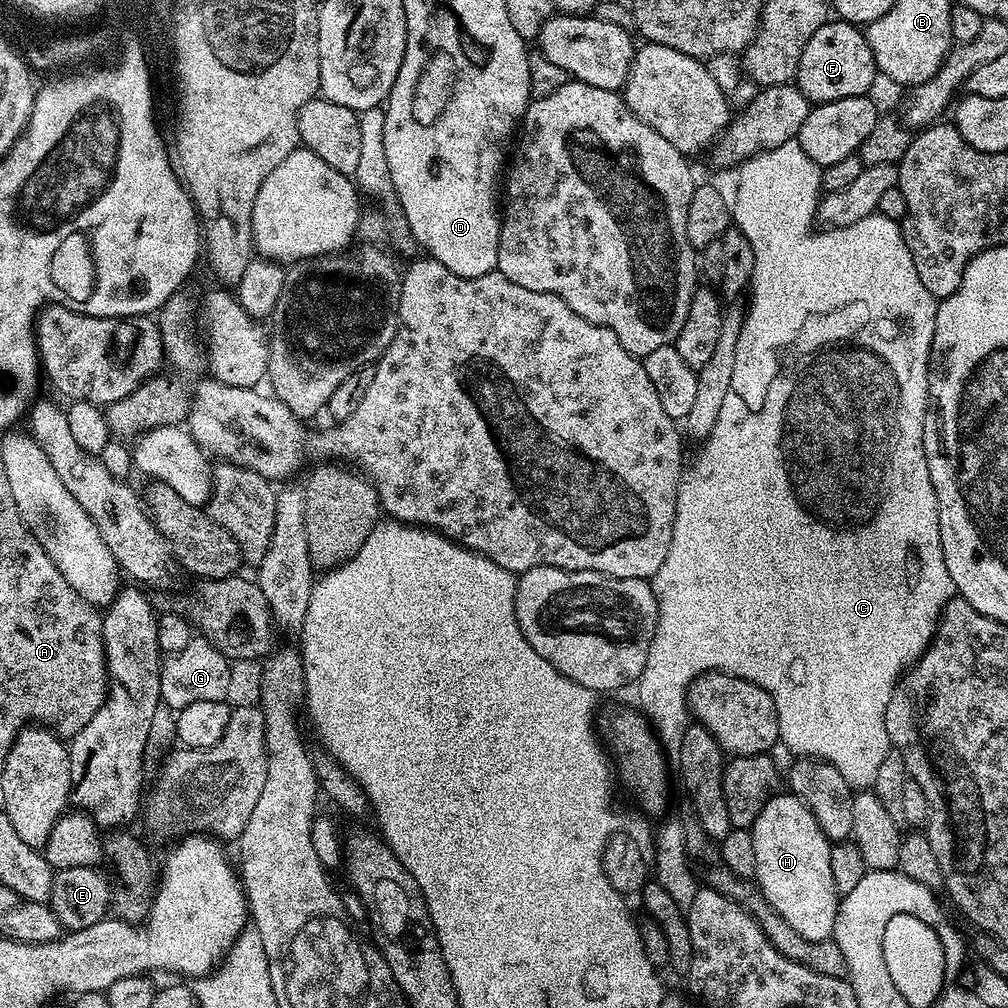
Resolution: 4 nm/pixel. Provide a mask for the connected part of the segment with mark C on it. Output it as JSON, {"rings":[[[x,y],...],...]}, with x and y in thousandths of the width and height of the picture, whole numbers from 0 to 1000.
{"rings":[[[789,138],[789,139],[781,139],[781,140],[780,140],[780,141],[776,141],[776,145],[768,145],[768,146],[767,146],[767,147],[765,147],[765,148],[764,148],[764,149],[760,149],[760,150],[759,150],[759,151],[753,151],[753,152],[752,152],[752,153],[751,153],[751,154],[750,154],[750,155],[745,155],[745,157],[744,157],[744,158],[742,158],[742,159],[739,159],[739,160],[737,160],[737,162],[735,162],[735,163],[734,163],[734,164],[733,164],[733,167],[732,167],[732,170],[734,170],[734,177],[732,177],[732,178],[731,178],[731,179],[730,179],[730,180],[729,180],[729,183],[728,183],[728,185],[729,185],[729,186],[731,186],[731,187],[732,187],[732,188],[733,188],[733,188],[734,188],[734,206],[724,206],[724,209],[725,209],[725,212],[726,212],[726,216],[727,216],[727,217],[729,217],[729,216],[731,216],[731,215],[732,215],[732,214],[734,214],[734,220],[733,220],[733,222],[732,222],[732,223],[731,223],[731,224],[729,224],[729,225],[731,225],[731,226],[734,226],[734,227],[735,227],[735,228],[736,228],[736,232],[740,232],[740,236],[744,236],[744,244],[748,244],[748,272],[747,272],[747,273],[746,273],[746,280],[745,280],[745,283],[744,283],[744,295],[745,295],[745,294],[746,294],[746,299],[744,299],[744,300],[743,300],[743,302],[740,302],[740,313],[739,313],[739,314],[738,314],[738,322],[737,322],[737,323],[736,323],[736,327],[735,327],[735,328],[734,328],[734,334],[733,334],[733,335],[732,335],[732,347],[731,347],[731,348],[730,348],[730,350],[729,350],[729,351],[728,351],[728,372],[726,372],[726,373],[725,373],[725,375],[724,375],[724,387],[720,387],[720,395],[719,395],[719,396],[718,396],[718,398],[716,398],[716,407],[715,407],[715,409],[713,409],[713,410],[712,410],[712,419],[708,419],[708,427],[707,427],[707,428],[706,428],[706,429],[705,429],[705,431],[703,431],[703,432],[702,432],[702,435],[701,435],[701,437],[699,437],[699,438],[697,438],[697,440],[696,440],[696,444],[698,444],[698,448],[694,448],[694,449],[692,449],[692,450],[691,450],[691,452],[690,452],[690,457],[688,457],[688,458],[688,458],[688,460],[687,460],[687,457],[686,457],[686,459],[684,459],[684,460],[683,460],[683,461],[682,461],[682,463],[680,463],[680,464],[679,464],[679,465],[678,465],[678,468],[677,468],[677,471],[676,471],[676,473],[675,473],[675,485],[674,485],[674,486],[673,486],[673,494],[672,494],[672,495],[671,495],[671,513],[670,513],[670,514],[669,514],[669,526],[668,526],[668,527],[667,527],[667,533],[666,533],[666,534],[665,534],[665,546],[661,546],[661,555],[659,555],[659,557],[657,557],[657,562],[653,562],[653,569],[649,569],[649,570],[648,570],[648,571],[647,571],[647,574],[646,574],[646,576],[645,576],[645,578],[646,578],[646,580],[647,580],[647,584],[648,584],[648,585],[649,585],[649,593],[650,593],[650,594],[651,594],[651,596],[652,596],[652,597],[653,597],[653,621],[652,621],[652,622],[651,622],[651,624],[650,624],[650,625],[649,625],[649,633],[648,633],[648,634],[647,634],[647,636],[646,636],[646,637],[645,637],[645,649],[641,649],[641,661],[640,661],[640,662],[639,662],[639,664],[638,664],[638,665],[637,665],[637,669],[636,669],[636,670],[635,670],[635,674],[634,674],[634,675],[632,675],[632,676],[631,676],[631,678],[630,678],[630,680],[629,680],[629,686],[631,686],[631,690],[632,690],[632,692],[633,692],[633,693],[635,693],[635,698],[634,698],[634,697],[633,697],[633,702],[634,702],[634,705],[636,705],[636,706],[638,706],[638,707],[639,707],[639,709],[640,709],[640,710],[642,710],[642,711],[643,711],[643,713],[644,713],[644,715],[645,715],[645,717],[646,717],[646,720],[647,720],[647,722],[648,722],[648,723],[649,723],[649,725],[650,725],[650,726],[651,726],[651,731],[652,731],[652,732],[654,732],[654,734],[655,734],[655,741],[656,741],[656,742],[658,742],[658,743],[659,743],[659,745],[660,745],[660,747],[662,747],[662,749],[663,749],[663,750],[664,750],[664,751],[667,751],[667,752],[671,752],[671,751],[674,751],[674,748],[675,748],[675,745],[676,745],[676,744],[677,744],[677,731],[679,731],[679,730],[680,730],[680,728],[681,728],[681,724],[682,724],[682,722],[683,722],[683,720],[684,720],[684,717],[685,717],[685,707],[684,707],[684,704],[683,704],[683,683],[684,683],[684,682],[685,682],[685,681],[686,681],[686,679],[687,679],[687,676],[688,676],[688,675],[689,675],[689,674],[690,674],[690,672],[692,672],[692,671],[697,671],[697,670],[698,670],[698,668],[699,668],[699,667],[719,667],[719,668],[720,668],[720,669],[724,669],[724,670],[725,670],[725,671],[731,671],[731,672],[732,672],[732,673],[736,673],[736,674],[737,674],[737,675],[739,675],[739,676],[740,676],[740,677],[744,677],[744,678],[745,678],[745,679],[747,679],[747,680],[748,680],[748,681],[756,681],[756,685],[760,685],[760,688],[764,688],[764,692],[765,692],[765,693],[766,693],[766,695],[767,695],[767,696],[768,696],[768,700],[769,700],[769,701],[770,701],[770,712],[769,712],[769,715],[768,715],[768,722],[769,722],[769,725],[770,725],[770,726],[771,726],[771,727],[772,727],[772,734],[773,734],[773,737],[774,737],[774,734],[775,734],[775,736],[776,736],[776,737],[778,737],[778,738],[779,738],[779,740],[780,740],[780,741],[782,741],[782,742],[783,742],[783,744],[784,744],[784,745],[786,745],[786,746],[787,746],[787,748],[788,748],[788,749],[787,749],[787,751],[790,751],[790,752],[805,752],[805,753],[808,753],[808,754],[818,754],[818,755],[819,755],[819,756],[823,756],[823,760],[827,760],[827,764],[831,764],[831,765],[832,765],[832,766],[833,766],[833,767],[834,767],[834,768],[835,768],[835,772],[839,772],[839,776],[840,776],[840,777],[841,777],[841,778],[842,778],[842,779],[843,779],[843,781],[845,781],[845,782],[846,782],[846,784],[861,784],[861,783],[864,783],[864,781],[865,781],[865,777],[866,777],[866,776],[867,776],[867,772],[871,772],[871,763],[872,763],[872,762],[874,762],[874,761],[875,761],[875,755],[877,755],[877,753],[878,753],[878,752],[879,752],[879,748],[880,748],[880,747],[881,747],[881,746],[883,746],[883,745],[886,745],[886,740],[885,740],[885,733],[883,733],[883,731],[882,731],[882,730],[881,730],[881,729],[880,729],[880,728],[879,728],[879,700],[883,700],[883,688],[887,688],[887,681],[888,681],[888,680],[889,680],[889,678],[891,678],[891,676],[892,676],[892,675],[893,675],[893,673],[894,673],[894,671],[896,671],[896,670],[897,670],[897,668],[898,668],[898,667],[900,667],[900,666],[901,666],[901,664],[902,664],[902,663],[904,663],[904,662],[905,662],[905,660],[906,660],[906,659],[908,659],[908,658],[909,658],[909,656],[910,656],[910,655],[912,655],[912,654],[913,654],[913,651],[914,651],[914,650],[915,650],[915,649],[916,649],[916,648],[917,648],[917,646],[918,646],[918,645],[919,645],[919,644],[921,644],[921,643],[922,643],[922,642],[923,642],[923,640],[924,640],[924,637],[925,637],[925,632],[926,632],[926,631],[928,631],[928,630],[929,630],[929,625],[930,625],[930,622],[931,622],[931,620],[932,620],[932,618],[933,618],[933,610],[934,610],[934,609],[935,609],[935,605],[936,605],[936,604],[937,604],[937,602],[938,602],[938,601],[938,601],[938,597],[942,597],[942,596],[943,596],[943,595],[944,595],[944,593],[945,593],[945,591],[947,591],[947,590],[949,590],[949,586],[948,586],[948,582],[947,582],[947,581],[946,581],[946,577],[945,577],[945,576],[944,576],[944,574],[943,574],[943,573],[942,573],[942,565],[938,565],[938,554],[938,554],[938,553],[937,553],[937,551],[936,551],[936,550],[935,550],[935,534],[934,534],[934,533],[933,533],[933,523],[932,523],[932,522],[931,522],[931,494],[930,494],[930,493],[929,493],[929,491],[928,491],[928,490],[927,490],[927,482],[926,482],[926,481],[925,481],[925,479],[924,479],[924,478],[923,478],[923,462],[919,462],[919,446],[918,446],[918,445],[917,445],[917,416],[918,416],[918,415],[919,415],[919,411],[920,411],[920,410],[921,410],[921,360],[922,360],[922,359],[923,359],[923,351],[924,351],[924,350],[925,350],[925,336],[926,336],[926,335],[927,335],[927,319],[928,319],[928,318],[929,318],[929,308],[930,308],[930,305],[931,305],[931,299],[930,299],[930,297],[929,297],[929,295],[928,295],[928,294],[925,294],[925,293],[924,293],[924,292],[923,292],[923,288],[919,288],[919,284],[915,284],[915,276],[911,276],[911,264],[907,264],[907,256],[906,256],[906,255],[905,255],[905,253],[904,253],[904,252],[903,252],[903,248],[902,248],[902,247],[901,247],[901,245],[900,245],[900,244],[899,244],[899,240],[898,240],[898,239],[897,239],[897,232],[896,232],[896,229],[895,229],[895,226],[894,226],[894,223],[893,223],[893,222],[892,222],[892,221],[890,221],[890,219],[887,219],[887,218],[884,218],[884,217],[883,217],[883,216],[881,216],[881,215],[877,215],[877,214],[875,214],[875,213],[872,213],[872,212],[870,212],[870,213],[867,213],[867,214],[860,214],[860,215],[859,215],[859,216],[855,216],[855,220],[847,220],[847,221],[846,221],[846,222],[844,222],[844,223],[843,223],[843,224],[835,224],[835,225],[834,225],[834,226],[827,226],[827,225],[824,225],[824,224],[821,224],[821,225],[818,225],[818,226],[817,226],[817,227],[816,227],[816,228],[817,228],[817,229],[818,229],[818,230],[802,230],[802,225],[804,225],[804,224],[805,224],[805,222],[806,222],[806,214],[807,214],[807,218],[808,218],[808,215],[809,215],[809,214],[810,214],[810,213],[811,213],[811,210],[812,210],[812,203],[813,203],[813,200],[813,200],[813,198],[814,198],[814,195],[815,195],[815,184],[814,184],[814,172],[815,172],[815,168],[814,168],[814,166],[813,166],[813,164],[813,164],[813,163],[809,163],[809,162],[808,162],[808,160],[807,160],[807,159],[806,159],[806,158],[805,158],[805,157],[804,157],[804,156],[802,156],[802,154],[801,154],[801,153],[800,153],[800,149],[796,149],[796,145],[795,145],[795,144],[794,144],[794,140],[793,140],[793,138]]]}

